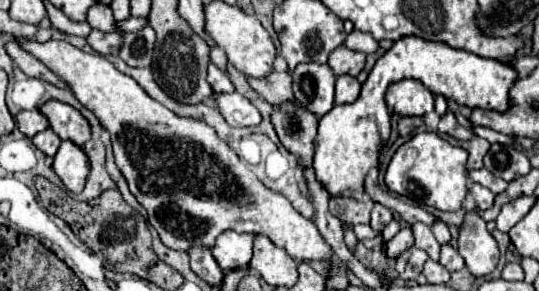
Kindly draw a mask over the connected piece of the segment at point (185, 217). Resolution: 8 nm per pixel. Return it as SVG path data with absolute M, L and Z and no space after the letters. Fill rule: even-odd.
M22 40L22 46L40 62L44 62L56 76L60 76L70 86L78 102L84 104L90 112L94 112L100 124L110 132L116 166L126 178L130 192L148 210L148 222L156 228L162 244L172 250L184 252L194 246L212 248L218 234L222 234L224 230L236 230L268 236L276 246L284 248L298 262L332 260L330 246L322 240L318 228L314 228L314 222L298 214L282 194L266 188L206 122L174 114L154 98L150 98L136 80L130 80L130 76L118 72L100 54L86 54L62 40L50 40L44 44L34 40Z

